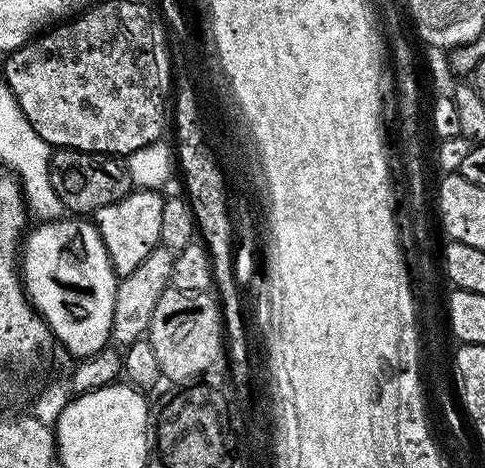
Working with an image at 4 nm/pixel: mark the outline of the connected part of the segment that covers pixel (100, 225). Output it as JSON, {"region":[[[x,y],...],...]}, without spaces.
{"region":[[[138,188],[115,203],[107,203],[107,207],[99,207],[95,224],[118,278],[131,275],[131,271],[135,271],[135,267],[139,267],[139,263],[143,263],[143,259],[147,259],[147,255],[160,246],[159,226],[164,202],[165,197],[160,192]]]}

